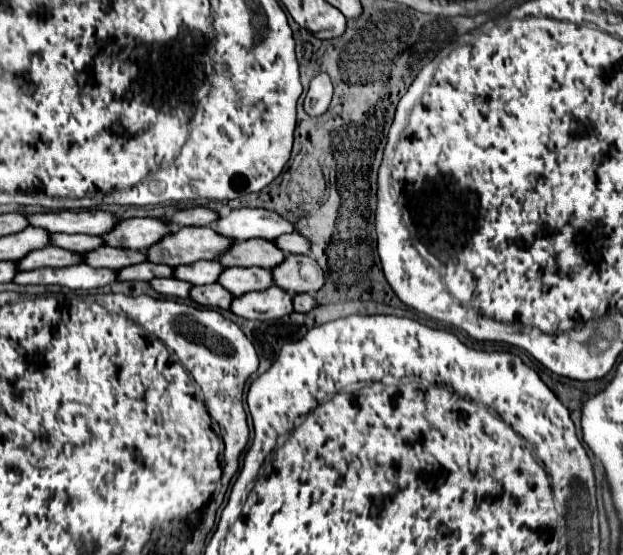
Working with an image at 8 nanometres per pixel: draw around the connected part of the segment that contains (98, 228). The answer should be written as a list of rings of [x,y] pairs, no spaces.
[[[57,211],[57,213],[33,213],[25,217],[31,227],[39,227],[49,233],[103,235],[111,231],[111,227],[117,223],[117,219],[105,211]]]

